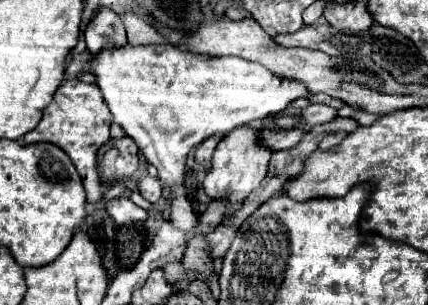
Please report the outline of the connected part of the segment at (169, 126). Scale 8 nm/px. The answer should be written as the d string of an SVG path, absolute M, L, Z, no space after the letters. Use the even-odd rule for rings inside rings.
M169 43L107 45L91 55L87 69L95 75L113 121L123 127L147 161L157 167L159 181L171 193L169 223L189 235L181 265L209 285L219 275L215 273L209 241L199 229L199 213L193 209L185 187L187 153L211 135L227 135L239 125L283 111L289 101L309 97L309 91L301 83L283 81L259 63L241 57L207 57Z

